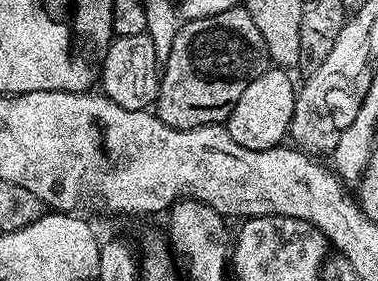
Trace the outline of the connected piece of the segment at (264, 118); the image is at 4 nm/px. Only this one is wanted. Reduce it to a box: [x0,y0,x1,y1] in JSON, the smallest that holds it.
[226,67,298,151]

